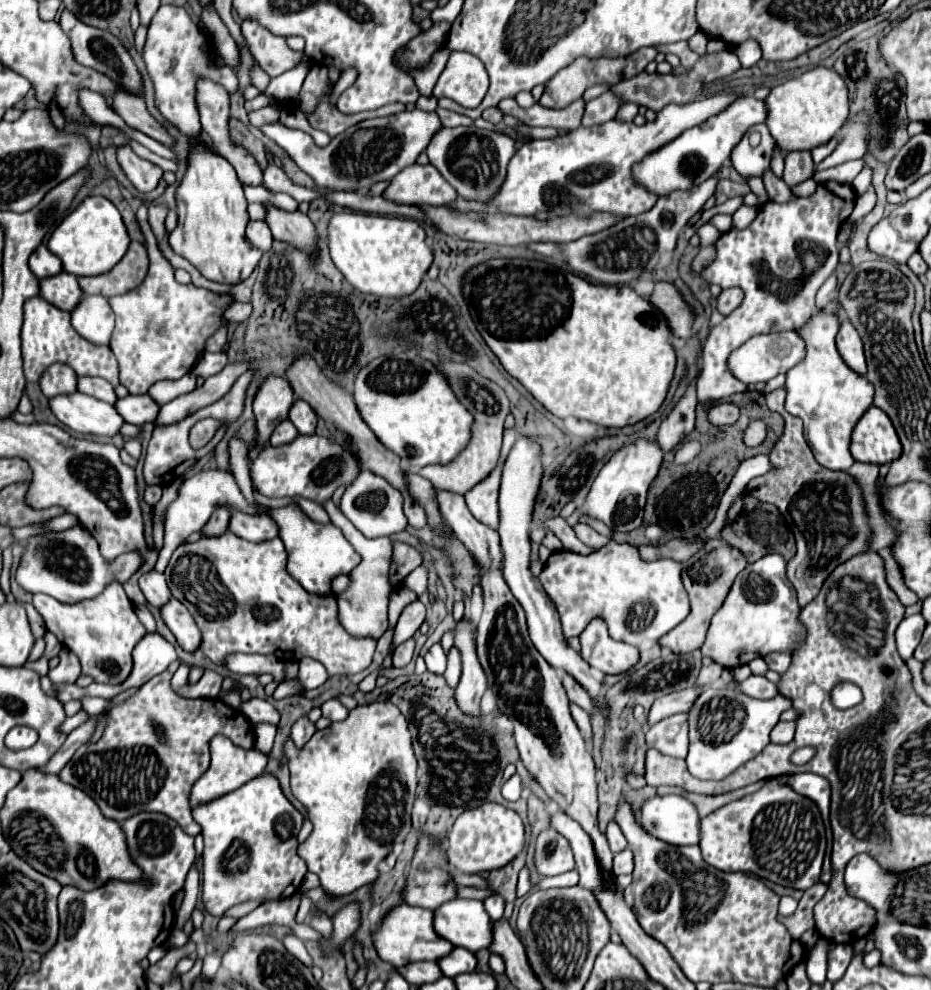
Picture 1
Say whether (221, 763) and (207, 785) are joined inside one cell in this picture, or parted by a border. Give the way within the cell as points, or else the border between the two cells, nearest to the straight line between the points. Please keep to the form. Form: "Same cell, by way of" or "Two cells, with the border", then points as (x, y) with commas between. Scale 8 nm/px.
Same cell, by way of (216, 777)

